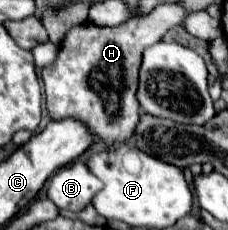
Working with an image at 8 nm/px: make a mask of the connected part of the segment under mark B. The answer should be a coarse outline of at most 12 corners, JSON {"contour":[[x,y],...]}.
{"contour":[[83,161],[55,171],[47,199],[81,211],[99,187]]}

